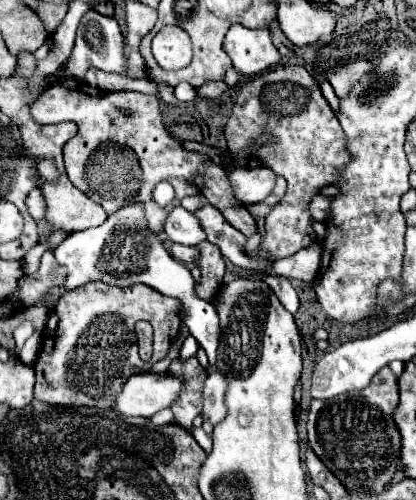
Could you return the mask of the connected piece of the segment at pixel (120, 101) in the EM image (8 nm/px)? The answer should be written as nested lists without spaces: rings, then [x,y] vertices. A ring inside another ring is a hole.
[[[60,77],[60,81],[54,81],[30,109],[38,123],[72,121],[78,125],[76,137],[64,147],[64,163],[70,181],[80,191],[96,193],[96,203],[100,203],[106,213],[114,213],[132,203],[144,203],[150,229],[160,233],[168,211],[180,205],[184,197],[202,191],[204,163],[208,163],[210,157],[184,149],[164,127],[158,105],[160,101],[150,95],[134,91],[108,95],[102,89],[90,87],[86,81]],[[122,109],[130,109],[134,115],[124,115]],[[164,179],[172,183],[176,197],[172,205],[158,207],[152,201],[152,191]]]

